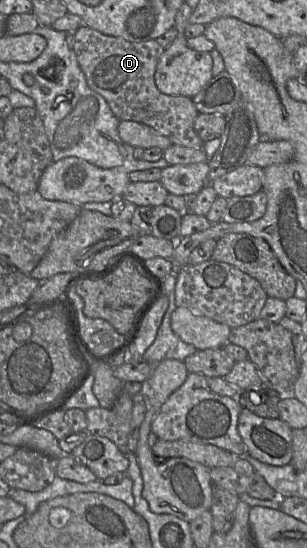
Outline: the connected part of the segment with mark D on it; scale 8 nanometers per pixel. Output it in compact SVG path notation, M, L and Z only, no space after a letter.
M84 24L73 32L73 37L73 50L88 86L107 101L110 109L120 121L135 121L145 124L167 137L172 144L203 149L205 142L194 130L194 121L199 112L192 99L186 96L166 95L160 92L155 84L156 66L165 49L156 40L130 42L122 37L105 35Z

